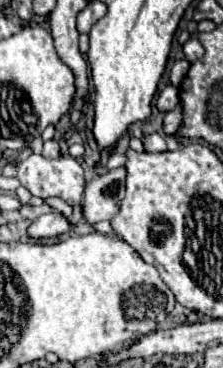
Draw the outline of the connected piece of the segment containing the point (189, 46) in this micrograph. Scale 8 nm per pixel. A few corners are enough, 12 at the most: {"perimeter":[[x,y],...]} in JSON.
{"perimeter":[[197,38],[187,40],[183,54],[189,62],[203,56],[203,46]]}

